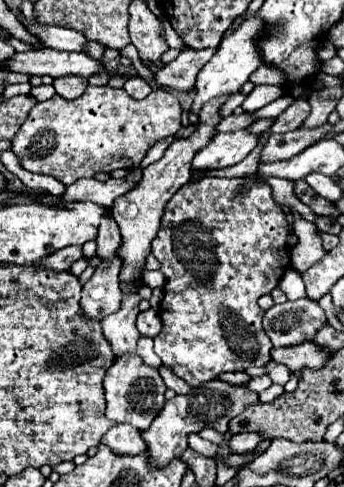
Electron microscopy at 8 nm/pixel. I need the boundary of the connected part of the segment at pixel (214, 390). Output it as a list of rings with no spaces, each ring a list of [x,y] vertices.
[[[208,381],[200,387],[194,387],[190,395],[176,395],[174,399],[166,401],[160,415],[152,421],[148,431],[142,433],[142,439],[146,441],[146,447],[148,447],[146,449],[148,465],[166,467],[172,459],[180,459],[188,445],[188,435],[194,431],[212,427],[220,433],[226,433],[228,421],[256,401],[258,401],[258,395],[254,395],[254,391],[248,391],[244,387],[232,387],[232,385],[228,387],[228,383],[222,383],[222,381]]]

